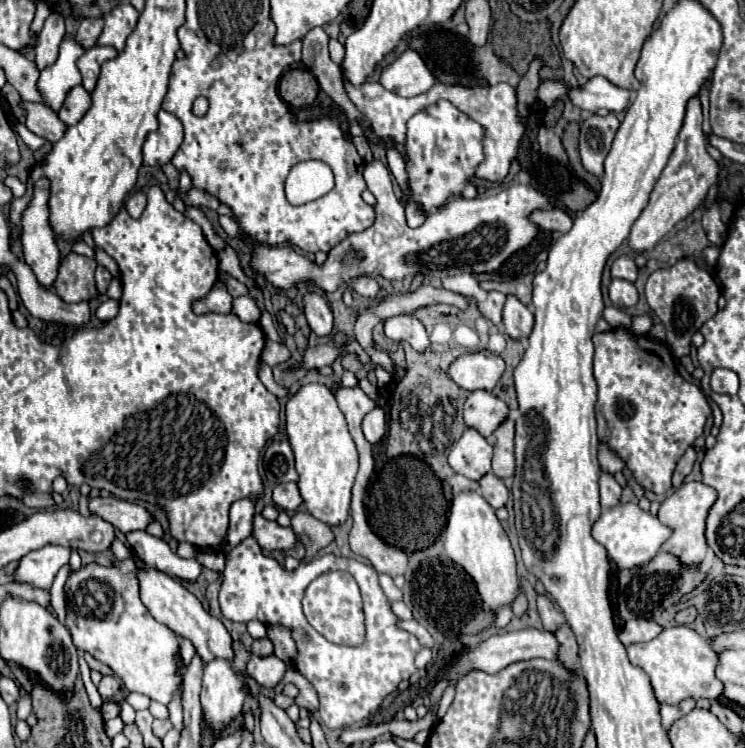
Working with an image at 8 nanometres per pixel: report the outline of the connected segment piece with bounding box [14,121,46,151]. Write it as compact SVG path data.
M14 121L14 130L20 135L23 142L31 151L35 151L42 147L46 139L43 137L39 137L29 131L23 122Z

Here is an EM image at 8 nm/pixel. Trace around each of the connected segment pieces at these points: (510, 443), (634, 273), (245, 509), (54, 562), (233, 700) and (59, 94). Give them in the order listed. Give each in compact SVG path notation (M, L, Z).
M504 421L490 437L488 443L494 449L492 473L500 479L514 475L514 421Z
M618 257L612 263L612 277L614 279L626 279L626 281L634 283L638 277L638 267L636 267L634 259L632 257Z
M242 499L232 505L230 509L230 527L222 541L222 553L230 553L242 539L252 535L252 517L254 517L254 503L250 499Z
M46 545L38 551L30 551L22 557L16 579L20 583L30 583L32 587L50 589L56 573L68 563L70 549L58 545Z
M232 641L232 649L234 649L232 659L212 659L210 663L206 663L206 669L204 669L200 699L202 699L204 719L208 721L212 731L220 731L222 727L226 727L242 711L244 701L250 697L250 689L246 685L246 679L248 679L246 663L250 661L252 653L240 641Z
M66 35L60 45L58 59L40 71L38 91L42 93L42 103L52 111L60 111L68 91L82 83L76 59L84 53L84 47L78 43L76 35Z

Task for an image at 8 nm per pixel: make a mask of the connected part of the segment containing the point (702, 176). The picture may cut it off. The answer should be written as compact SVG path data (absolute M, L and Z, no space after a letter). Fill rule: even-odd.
M690 99L684 125L678 135L678 143L660 175L656 181L656 187L650 193L650 201L632 225L632 231L628 235L628 247L632 251L652 251L658 241L686 215L690 215L702 199L706 199L708 189L716 183L718 179L718 163L708 155L706 151L706 141L702 133L702 107L698 99Z

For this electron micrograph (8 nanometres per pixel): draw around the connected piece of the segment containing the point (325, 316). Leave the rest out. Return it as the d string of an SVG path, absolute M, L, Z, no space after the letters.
M309 292L302 297L304 299L304 315L308 319L310 329L318 337L332 334L334 317L325 299L316 292Z

